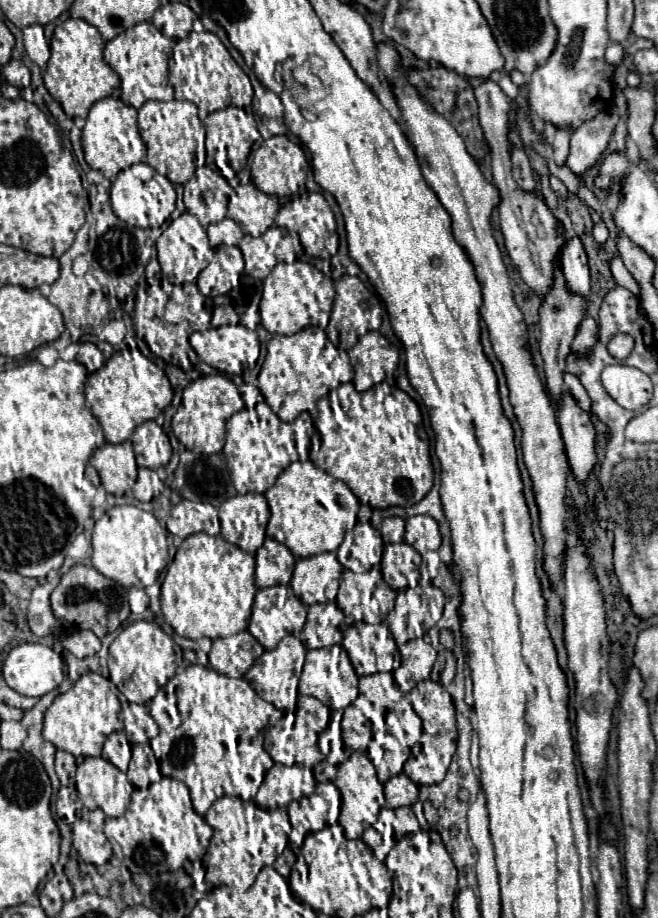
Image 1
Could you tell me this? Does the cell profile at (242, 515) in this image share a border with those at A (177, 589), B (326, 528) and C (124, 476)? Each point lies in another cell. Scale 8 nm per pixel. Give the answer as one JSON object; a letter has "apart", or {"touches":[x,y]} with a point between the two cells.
{"A":{"touches":[236,545]},"B":{"touches":[269,512]},"C":"apart"}

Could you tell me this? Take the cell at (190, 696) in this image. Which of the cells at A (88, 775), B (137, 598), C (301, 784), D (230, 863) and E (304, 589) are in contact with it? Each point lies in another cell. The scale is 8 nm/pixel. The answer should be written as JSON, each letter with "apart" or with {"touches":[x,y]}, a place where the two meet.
{"A":"apart","B":"apart","C":{"touches":[263,778]},"D":{"touches":[213,802]},"E":"apart"}

